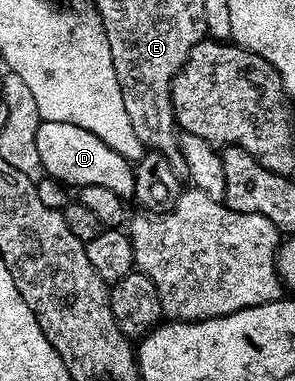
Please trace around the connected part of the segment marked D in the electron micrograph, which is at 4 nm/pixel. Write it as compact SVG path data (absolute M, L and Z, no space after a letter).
M62 120L42 121L36 131L39 159L48 176L61 184L80 189L83 186L108 187L115 194L132 196L134 189L134 166L117 151L112 151L97 135L92 135L83 127Z

